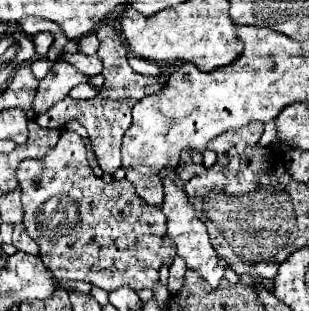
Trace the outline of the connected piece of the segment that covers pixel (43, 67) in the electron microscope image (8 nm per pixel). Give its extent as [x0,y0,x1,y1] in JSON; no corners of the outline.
[31,59,55,81]

